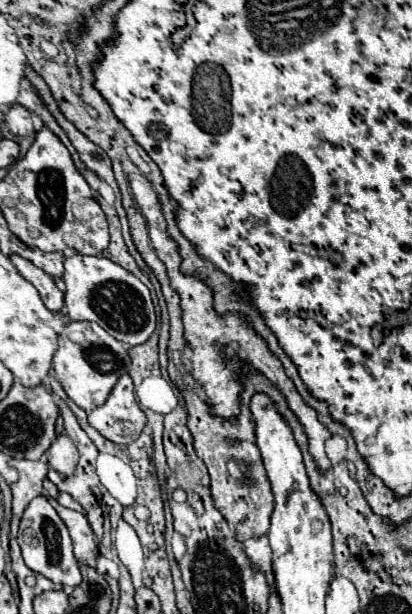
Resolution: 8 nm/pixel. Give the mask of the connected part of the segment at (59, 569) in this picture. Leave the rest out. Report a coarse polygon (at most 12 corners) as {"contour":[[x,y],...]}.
{"contour":[[46,496],[20,520],[32,572],[70,590],[82,576],[70,534]]}

